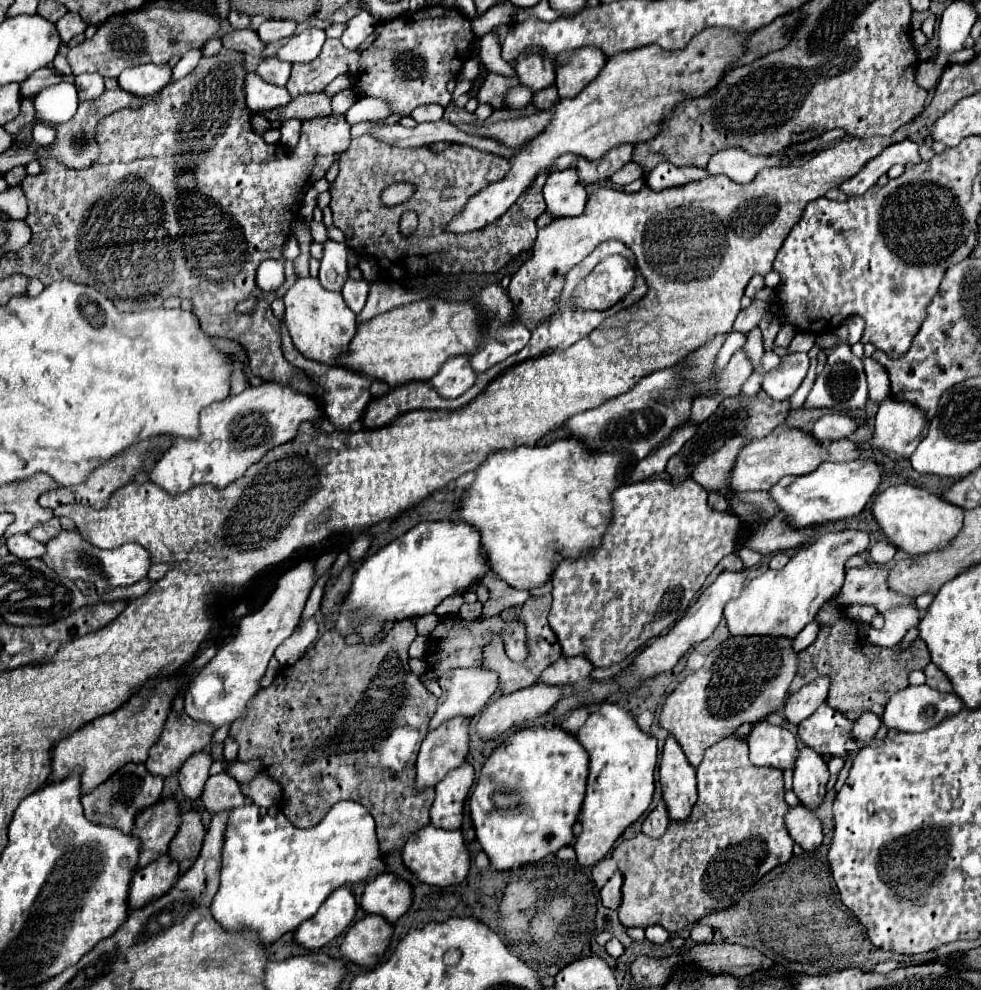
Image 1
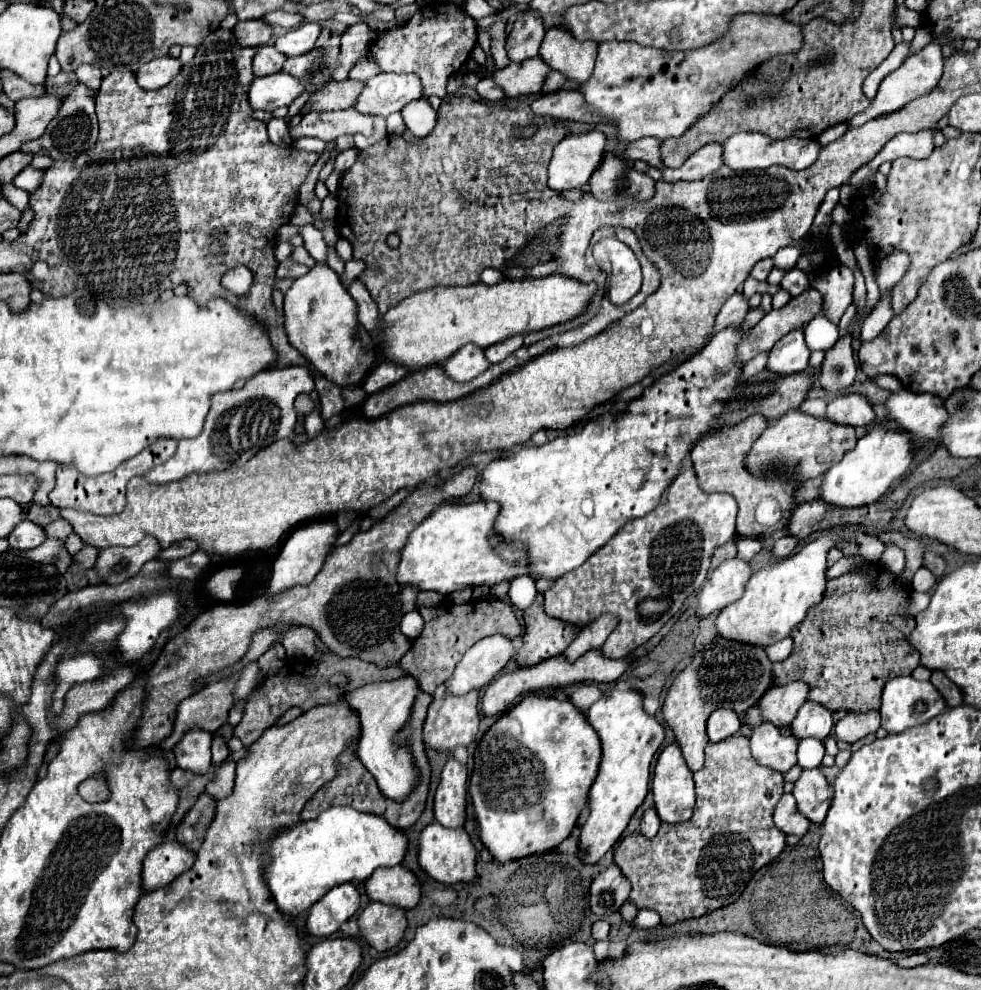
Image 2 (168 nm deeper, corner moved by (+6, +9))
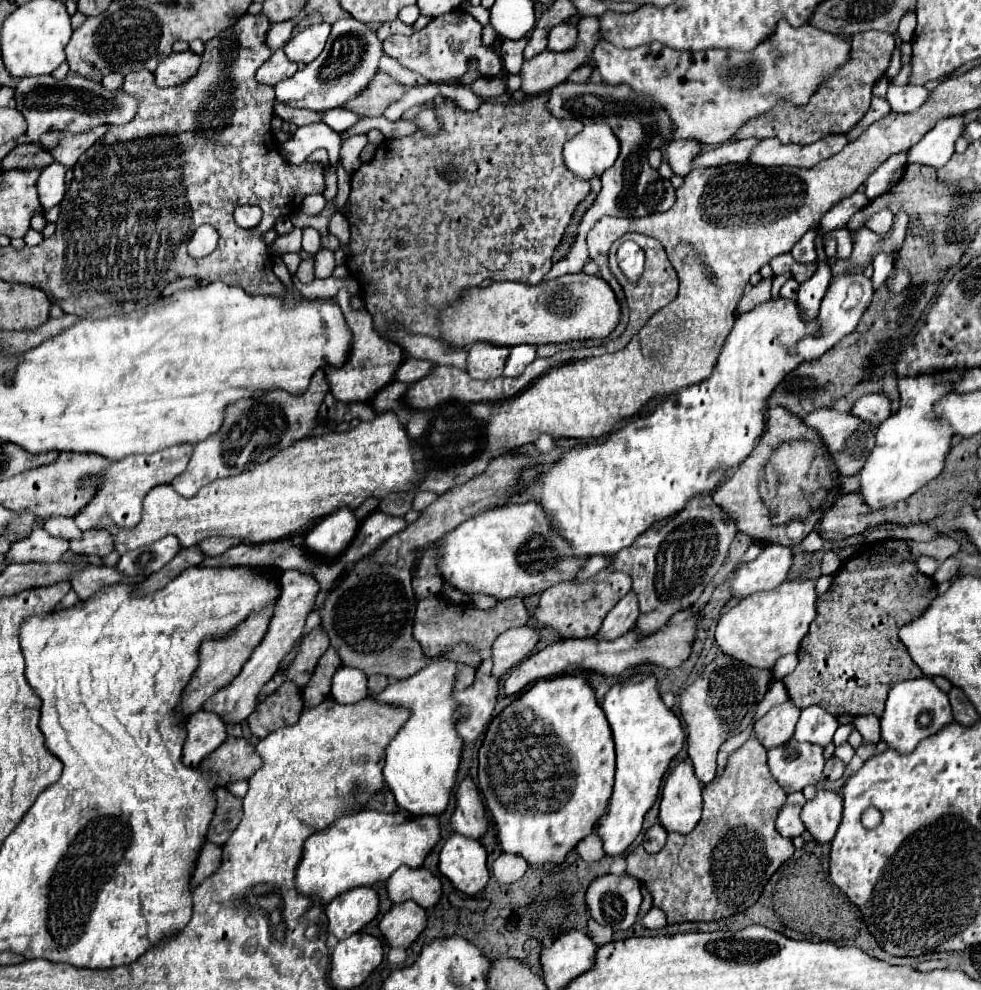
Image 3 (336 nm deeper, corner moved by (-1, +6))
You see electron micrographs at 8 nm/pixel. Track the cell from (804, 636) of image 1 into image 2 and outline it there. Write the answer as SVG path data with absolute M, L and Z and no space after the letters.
M786 637L786 639L782 639L782 641L778 641L778 643L770 645L770 647L766 647L766 651L768 651L768 659L772 659L772 663L776 663L776 661L784 661L784 659L788 659L790 649L792 649L792 639Z

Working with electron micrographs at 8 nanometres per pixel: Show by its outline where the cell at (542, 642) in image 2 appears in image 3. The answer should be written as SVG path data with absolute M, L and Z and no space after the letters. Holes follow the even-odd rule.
M599 572L595 578L591 578L589 582L583 582L583 584L563 582L563 584L547 588L541 594L539 606L535 608L535 614L533 614L533 620L543 628L555 630L561 640L591 638L601 628L601 622L607 616L607 612L629 590L631 590L631 576L629 574L603 574L603 572ZM591 582L595 582L595 590L591 590L591 594L587 594L587 586L591 586Z

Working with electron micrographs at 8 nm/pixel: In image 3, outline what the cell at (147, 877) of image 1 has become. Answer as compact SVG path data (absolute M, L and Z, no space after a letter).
M203 844L199 856L199 860L195 862L195 872L191 874L191 884L193 886L199 886L209 874L215 872L215 868L219 866L219 858L221 858L221 848L215 846L215 844Z

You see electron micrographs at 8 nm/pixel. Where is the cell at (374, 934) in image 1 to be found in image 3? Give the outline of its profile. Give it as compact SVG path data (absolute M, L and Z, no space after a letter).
M415 902L393 904L381 918L379 930L391 948L409 948L425 928L427 914Z

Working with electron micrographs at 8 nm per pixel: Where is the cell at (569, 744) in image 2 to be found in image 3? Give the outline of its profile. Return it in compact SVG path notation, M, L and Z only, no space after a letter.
M583 676L537 682L491 720L479 748L479 790L495 822L497 842L503 852L523 856L529 864L559 864L579 840L593 832L611 798L613 776L615 748L611 730Z

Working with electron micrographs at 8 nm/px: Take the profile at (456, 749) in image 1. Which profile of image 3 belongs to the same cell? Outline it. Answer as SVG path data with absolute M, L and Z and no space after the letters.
M483 660L477 668L477 676L473 686L461 692L453 692L457 702L455 710L455 726L457 736L469 744L475 742L477 736L487 728L493 716L493 708L499 694L499 682L491 678L491 660Z

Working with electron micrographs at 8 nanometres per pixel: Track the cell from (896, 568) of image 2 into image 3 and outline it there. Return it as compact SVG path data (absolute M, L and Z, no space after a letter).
M921 556L921 558L917 558L917 560L915 560L915 566L917 566L917 570L923 572L925 576L931 576L931 574L937 570L935 560L929 558L929 556Z

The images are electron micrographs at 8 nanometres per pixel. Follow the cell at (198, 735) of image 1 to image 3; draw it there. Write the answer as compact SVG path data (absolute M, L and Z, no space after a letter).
M297 570L283 572L283 578L281 578L281 596L279 596L279 600L275 604L279 608L275 608L273 620L269 624L269 630L267 630L263 642L255 648L255 652L251 654L251 658L247 660L247 664L243 666L243 670L237 674L237 678L231 684L227 684L225 688L217 690L203 704L203 710L217 712L219 718L225 724L239 724L239 722L243 722L255 710L259 690L275 676L275 672L279 668L279 662L291 650L291 646L295 644L295 640L301 636L303 626L305 626L305 618L313 610L317 592L319 592L319 584L315 582L315 578L311 578L311 574L303 574L303 572L297 572Z

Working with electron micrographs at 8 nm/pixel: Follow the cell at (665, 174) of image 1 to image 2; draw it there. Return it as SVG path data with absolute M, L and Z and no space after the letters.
M712 143L702 149L698 149L692 157L686 159L686 163L678 169L664 169L664 181L676 183L676 181L696 181L702 179L714 171L718 171L724 165L722 159L722 143Z

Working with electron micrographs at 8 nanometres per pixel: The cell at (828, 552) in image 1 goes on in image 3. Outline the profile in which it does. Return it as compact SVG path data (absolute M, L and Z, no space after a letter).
M785 580L781 582L775 590L765 590L765 592L755 592L747 598L743 598L735 608L725 612L719 618L717 630L715 630L715 640L721 646L725 654L731 654L737 660L743 660L751 666L763 666L771 668L777 658L789 652L797 652L799 642L809 630L809 624L817 616L817 590L815 590L815 580Z

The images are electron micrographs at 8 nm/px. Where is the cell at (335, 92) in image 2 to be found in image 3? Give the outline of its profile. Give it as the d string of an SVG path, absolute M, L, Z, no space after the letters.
M377 72L373 80L367 84L367 88L361 90L353 100L345 102L343 108L359 116L381 116L383 110L391 102L395 102L395 98L399 98L399 90L403 90L399 82L395 82L383 72Z

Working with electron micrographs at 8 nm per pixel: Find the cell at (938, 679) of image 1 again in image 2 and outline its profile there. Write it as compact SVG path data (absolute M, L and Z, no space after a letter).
M932 671L932 679L930 681L934 683L934 687L940 691L940 695L944 697L944 701L948 703L948 709L958 707L958 705L964 703L962 701L962 691L942 671Z

